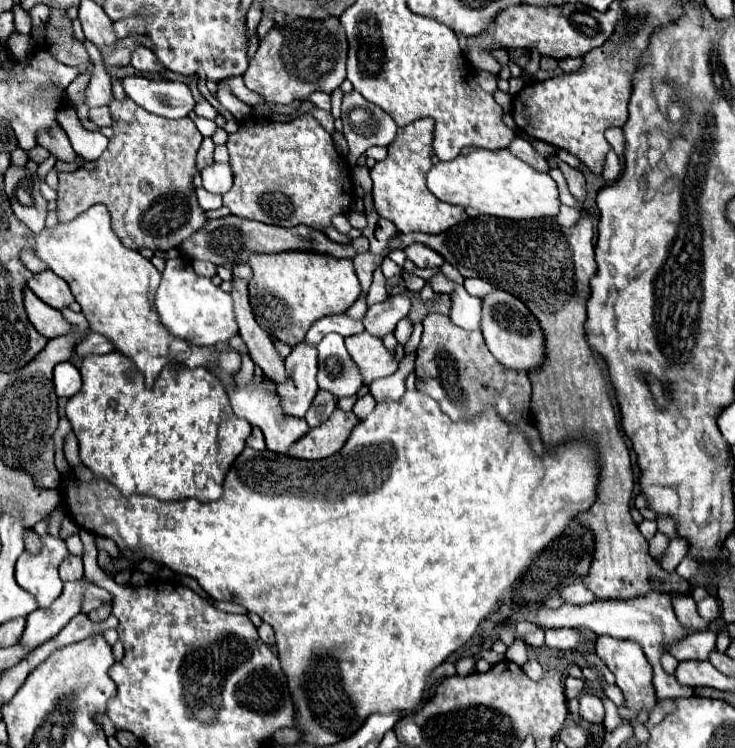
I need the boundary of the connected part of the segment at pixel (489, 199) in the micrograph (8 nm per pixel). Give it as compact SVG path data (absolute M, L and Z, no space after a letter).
M474 149L468 155L460 155L452 161L436 163L428 175L426 183L432 195L440 201L460 207L472 207L482 215L494 215L504 219L536 219L558 215L560 199L558 187L548 173L534 171L528 163L512 155L508 149L488 151Z

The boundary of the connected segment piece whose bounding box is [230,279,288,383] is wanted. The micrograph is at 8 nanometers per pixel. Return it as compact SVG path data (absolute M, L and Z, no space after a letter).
M232 279L232 299L234 299L234 313L236 321L240 325L240 337L244 339L246 347L250 349L252 361L264 371L264 375L276 383L288 381L288 373L284 369L284 359L276 351L274 343L270 341L270 335L260 329L260 325L254 319L250 301L248 301L248 283L242 279Z

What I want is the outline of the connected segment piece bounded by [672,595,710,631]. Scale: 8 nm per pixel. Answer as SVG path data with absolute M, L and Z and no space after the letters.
M682 595L682 597L676 597L672 599L674 603L674 611L676 611L676 617L680 621L680 625L684 625L686 629L694 629L694 631L706 631L710 621L704 621L698 611L696 611L696 601L690 597L690 595Z

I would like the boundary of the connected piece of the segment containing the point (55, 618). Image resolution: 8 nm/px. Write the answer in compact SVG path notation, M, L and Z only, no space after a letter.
M84 581L64 583L62 595L48 607L48 609L36 609L28 615L28 623L24 629L24 635L20 637L20 645L28 651L34 651L36 647L44 645L46 641L54 639L64 625L80 613L80 599L84 591Z

